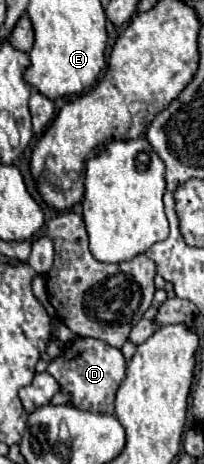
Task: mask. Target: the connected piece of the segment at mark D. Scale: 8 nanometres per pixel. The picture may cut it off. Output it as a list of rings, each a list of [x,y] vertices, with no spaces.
[[[77,337],[71,345],[83,345],[83,353],[75,355],[73,359],[67,359],[65,355],[55,357],[47,367],[47,373],[51,377],[57,377],[57,383],[63,393],[71,393],[71,401],[69,401],[71,407],[85,409],[91,413],[113,415],[115,393],[121,381],[125,379],[125,365],[127,365],[121,349],[109,347],[109,343],[101,343],[101,339],[93,339],[93,337]]]

